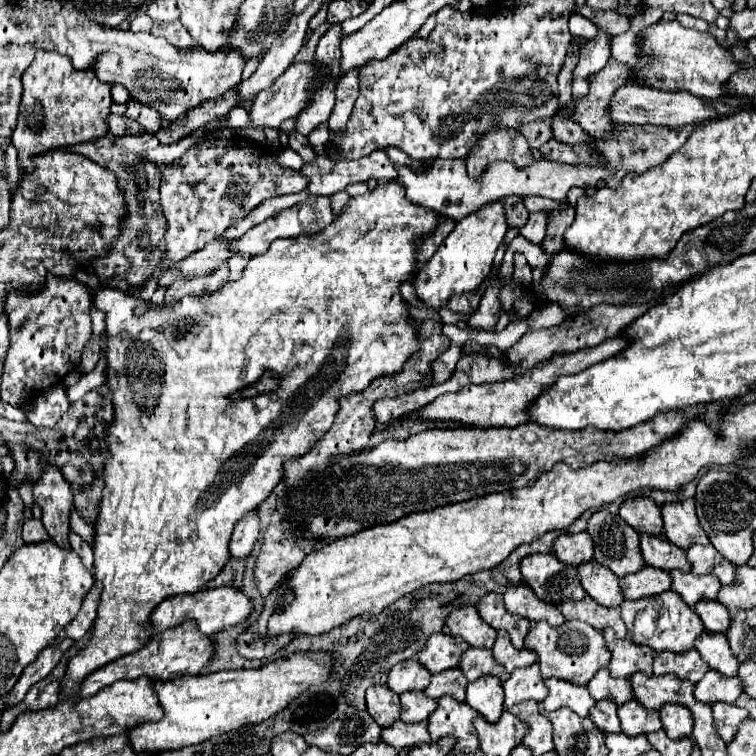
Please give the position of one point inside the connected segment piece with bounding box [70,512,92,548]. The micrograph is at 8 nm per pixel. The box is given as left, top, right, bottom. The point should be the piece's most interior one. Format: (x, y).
(79, 525)

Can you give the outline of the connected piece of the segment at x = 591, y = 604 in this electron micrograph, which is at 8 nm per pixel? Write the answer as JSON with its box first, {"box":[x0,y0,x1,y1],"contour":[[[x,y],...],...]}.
{"box":[560,596,626,638],"contour":[[[586,596],[584,600],[568,600],[560,604],[560,612],[564,614],[566,620],[582,620],[586,624],[590,624],[596,630],[604,630],[606,626],[610,626],[618,638],[626,638],[626,626],[620,618],[620,608],[606,608],[600,606],[598,602],[594,602],[590,596]]]}

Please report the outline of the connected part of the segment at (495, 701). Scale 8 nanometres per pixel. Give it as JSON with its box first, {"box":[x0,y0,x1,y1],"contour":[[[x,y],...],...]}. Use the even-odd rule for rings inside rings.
{"box":[466,676,504,722],"contour":[[[484,676],[468,684],[466,702],[488,722],[496,722],[504,712],[502,682],[496,676]]]}

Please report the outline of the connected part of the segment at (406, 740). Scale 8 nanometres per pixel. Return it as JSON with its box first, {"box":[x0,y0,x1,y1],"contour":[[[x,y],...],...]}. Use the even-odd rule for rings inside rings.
{"box":[382,720,432,750],"contour":[[[402,720],[394,722],[388,728],[382,728],[382,740],[388,742],[390,746],[396,746],[396,750],[404,748],[414,748],[416,744],[426,744],[432,742],[428,734],[428,724],[418,722],[418,724],[406,724]]]}

